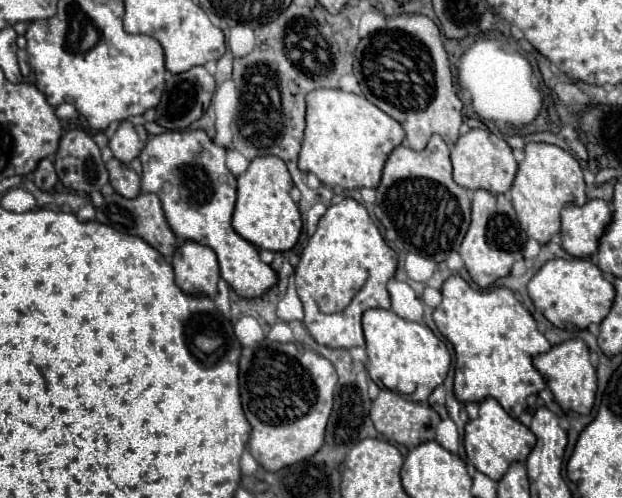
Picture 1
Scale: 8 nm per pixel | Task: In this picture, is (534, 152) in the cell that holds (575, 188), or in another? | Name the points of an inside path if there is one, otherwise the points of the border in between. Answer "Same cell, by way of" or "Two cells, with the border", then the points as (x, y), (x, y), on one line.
Same cell, by way of (540, 149)

